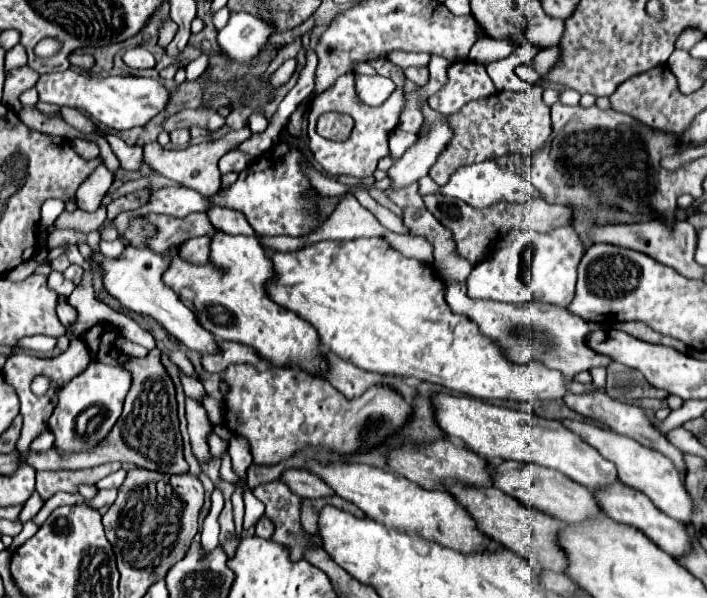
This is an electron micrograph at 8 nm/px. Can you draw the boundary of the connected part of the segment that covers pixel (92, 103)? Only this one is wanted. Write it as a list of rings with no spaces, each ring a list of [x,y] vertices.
[[[65,70],[57,74],[43,74],[35,84],[41,102],[83,108],[91,114],[95,122],[105,124],[111,130],[129,130],[135,126],[145,126],[151,118],[163,112],[171,100],[169,90],[153,80],[139,76],[109,76],[109,78],[91,78],[89,74],[79,74],[75,70]]]

